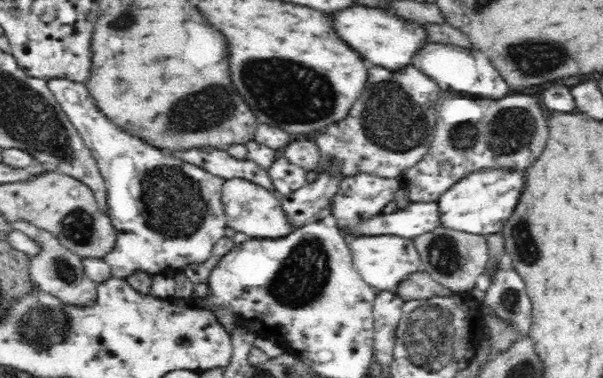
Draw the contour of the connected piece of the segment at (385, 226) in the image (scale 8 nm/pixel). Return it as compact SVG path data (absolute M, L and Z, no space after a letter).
M410 201L403 209L397 209L390 214L376 212L372 216L358 216L354 224L338 223L338 230L345 238L365 236L397 236L400 239L414 240L417 236L432 232L438 228L438 205L431 202Z

